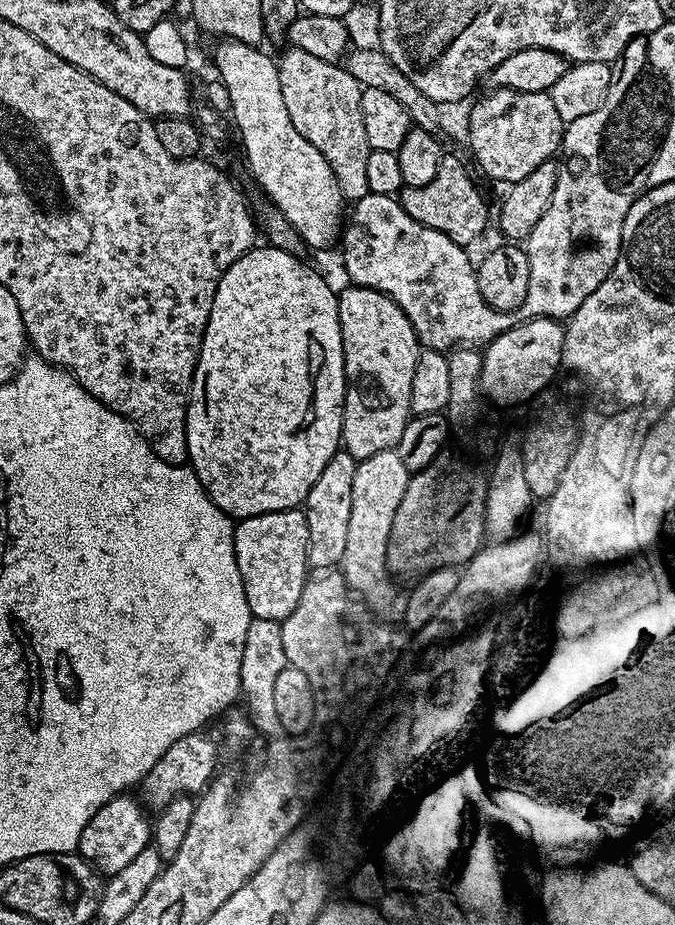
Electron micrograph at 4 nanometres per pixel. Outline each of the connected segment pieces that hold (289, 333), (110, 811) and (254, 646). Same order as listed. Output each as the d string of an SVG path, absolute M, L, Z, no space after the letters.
M254 246L242 258L233 262L220 275L216 293L212 296L210 318L204 327L196 369L192 375L192 387L188 389L188 410L184 417L186 442L188 443L187 463L202 482L208 497L229 517L243 518L267 512L281 512L287 508L303 505L310 486L318 478L333 454L341 447L340 427L344 413L344 351L342 330L338 318L338 292L332 289L314 269L300 261L294 252L271 246Z
M121 794L112 797L110 802L106 802L101 806L98 814L94 814L94 818L90 818L90 822L86 822L86 830L82 830L78 854L87 864L92 865L101 874L111 874L118 870L123 870L136 855L142 854L142 850L149 847L150 820L149 817L148 820L144 817L146 812L142 807L141 801L135 795L133 796L132 794Z
M253 617L247 626L243 640L242 662L239 666L240 687L242 700L245 700L249 725L256 729L268 740L279 739L284 733L284 727L275 713L274 681L278 674L288 666L285 651L282 648L279 625L270 619Z

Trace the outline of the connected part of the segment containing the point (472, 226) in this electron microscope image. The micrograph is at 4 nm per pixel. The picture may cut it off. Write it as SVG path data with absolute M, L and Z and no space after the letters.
M441 155L438 174L434 174L434 178L424 186L401 188L398 199L410 218L446 234L461 246L468 246L488 224L488 204L484 201L483 194L476 189L471 174L456 156Z

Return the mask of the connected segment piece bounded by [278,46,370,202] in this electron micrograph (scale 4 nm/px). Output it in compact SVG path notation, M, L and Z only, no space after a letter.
M291 46L285 49L278 56L278 82L282 86L282 102L286 102L286 114L290 114L294 130L330 162L345 201L358 201L369 193L366 158L370 149L362 127L362 85L339 63L314 58L314 54Z

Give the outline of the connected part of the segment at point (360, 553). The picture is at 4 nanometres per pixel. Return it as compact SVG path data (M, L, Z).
M392 448L370 454L364 460L359 461L354 470L354 478L350 486L349 514L346 518L346 538L342 546L342 554L338 561L340 573L349 588L363 600L364 605L381 620L385 622L400 622L404 620L404 611L408 605L408 592L400 589L401 585L390 575L388 563L384 561L385 546L388 541L392 515L396 512L398 502L402 500L402 494L408 485L410 469L398 458L398 454Z

